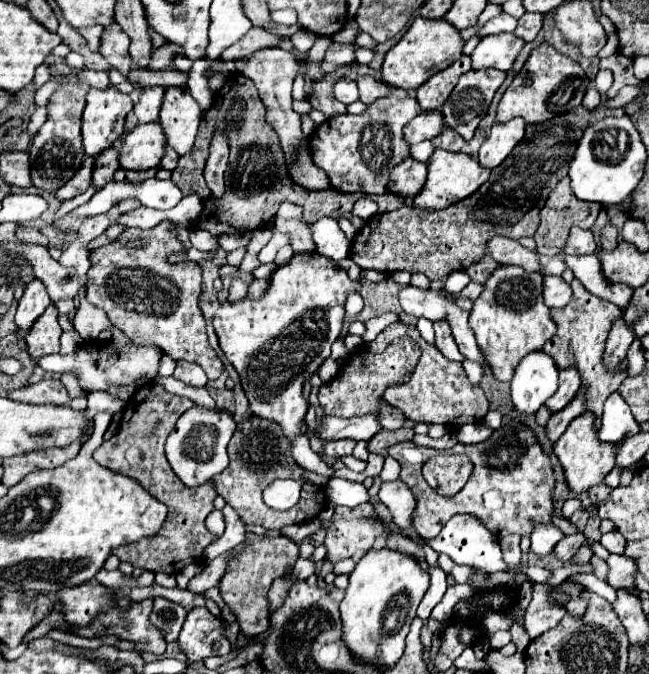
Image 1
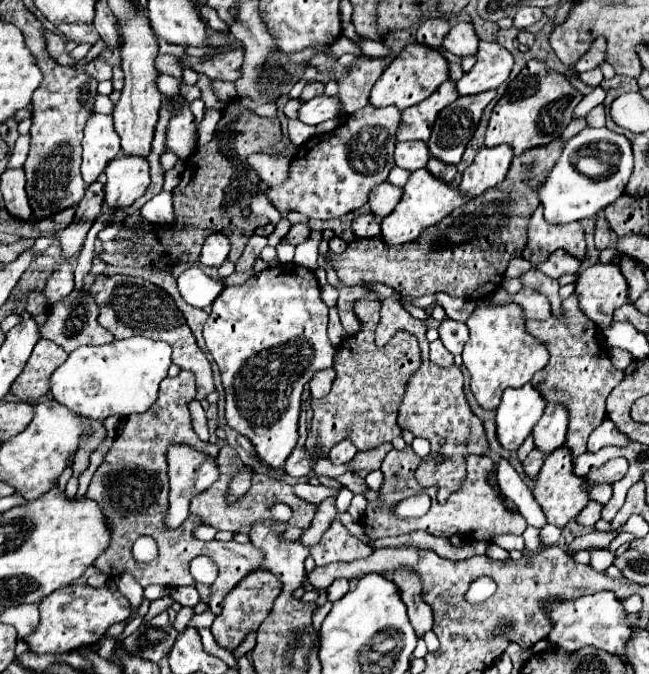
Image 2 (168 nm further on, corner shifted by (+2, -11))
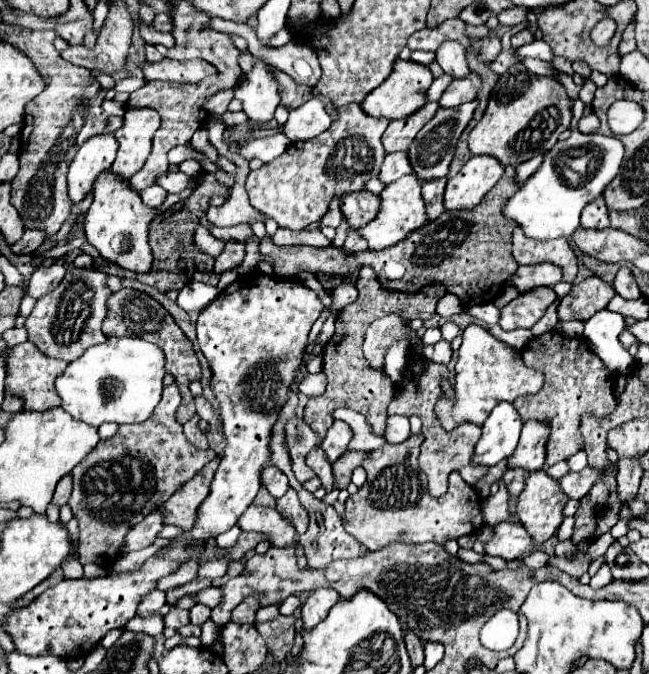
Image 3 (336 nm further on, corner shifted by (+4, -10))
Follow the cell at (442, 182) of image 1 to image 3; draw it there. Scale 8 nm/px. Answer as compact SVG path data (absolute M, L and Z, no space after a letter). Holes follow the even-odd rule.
M408 174L408 176L398 178L396 182L388 184L378 196L380 196L380 210L378 210L376 218L358 230L360 236L368 242L368 250L384 250L388 246L394 246L400 240L404 240L410 232L414 232L416 228L426 224L420 182L418 182L418 178L414 178L414 174Z

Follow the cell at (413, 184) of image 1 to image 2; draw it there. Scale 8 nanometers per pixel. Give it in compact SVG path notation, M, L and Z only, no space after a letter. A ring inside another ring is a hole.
M388 181L382 183L380 187L376 187L376 191L372 191L372 199L370 199L372 213L378 215L378 219L384 219L400 203L400 197L402 197L402 187L392 185Z

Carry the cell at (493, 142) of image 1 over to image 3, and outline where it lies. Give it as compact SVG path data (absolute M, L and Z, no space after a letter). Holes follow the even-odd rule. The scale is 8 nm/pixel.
M472 156L456 176L448 178L444 192L444 208L472 210L492 190L492 186L500 180L502 174L504 168L500 162L494 162L494 158Z

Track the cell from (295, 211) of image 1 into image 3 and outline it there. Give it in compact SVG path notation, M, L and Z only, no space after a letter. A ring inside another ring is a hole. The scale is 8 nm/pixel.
M199 128L192 136L191 143L197 151L202 151L215 164L218 159L217 149L210 143L207 130Z

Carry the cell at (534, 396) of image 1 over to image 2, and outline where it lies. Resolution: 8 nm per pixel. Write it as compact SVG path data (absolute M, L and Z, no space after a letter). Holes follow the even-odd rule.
M532 383L518 389L506 389L496 415L500 443L506 449L518 449L544 415L544 409L546 401Z

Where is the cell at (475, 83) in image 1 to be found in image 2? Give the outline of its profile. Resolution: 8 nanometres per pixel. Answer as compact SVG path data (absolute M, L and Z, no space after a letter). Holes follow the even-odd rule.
M484 91L484 93L478 93L478 95L464 95L464 97L458 97L448 107L444 107L440 111L440 115L436 117L436 123L432 127L432 137L428 139L428 149L430 149L432 157L444 159L444 163L458 165L468 141L472 139L472 135L478 127L478 121L480 121L484 107L494 99L494 95L496 95L496 91Z

